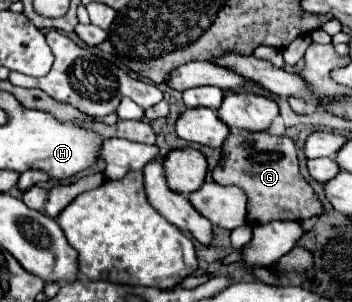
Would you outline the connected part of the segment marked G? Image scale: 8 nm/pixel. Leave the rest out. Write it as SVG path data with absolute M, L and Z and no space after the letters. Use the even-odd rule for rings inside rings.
M239 131L231 133L221 149L221 161L211 175L219 185L237 185L247 193L249 223L269 223L275 219L305 221L323 213L319 197L299 173L297 149L289 137L277 137L269 131Z

